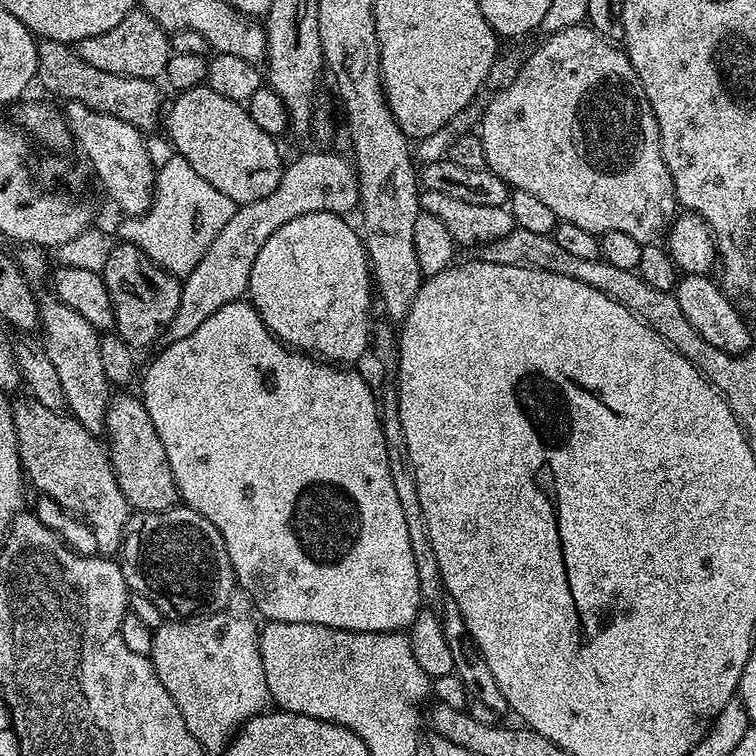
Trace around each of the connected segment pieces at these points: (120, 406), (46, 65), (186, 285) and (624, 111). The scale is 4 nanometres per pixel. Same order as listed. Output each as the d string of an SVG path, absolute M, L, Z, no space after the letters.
M113 395L106 410L103 435L108 436L106 451L118 478L118 490L122 490L122 498L126 498L129 509L136 512L161 512L177 507L174 470L170 470L166 446L162 446L162 438L158 438L158 430L154 430L154 422L150 422L150 414L139 395Z
M40 40L36 46L38 66L36 80L48 92L61 96L61 101L82 102L95 112L105 112L114 118L122 118L122 122L130 122L130 126L141 132L151 133L152 127L162 120L162 104L160 108L160 92L153 81L146 78L130 78L122 74L106 74L106 70L98 70L98 66L90 66L82 57L76 55L69 45L53 40Z
M304 152L293 164L291 161L285 167L278 186L274 186L266 198L258 198L258 202L237 207L234 218L230 218L230 222L218 230L218 238L214 238L206 254L202 254L202 262L198 262L198 266L194 266L194 270L183 277L178 314L174 314L163 334L164 344L173 344L178 342L178 338L194 334L194 330L198 330L198 326L202 326L210 314L222 310L222 306L241 299L247 293L254 258L258 258L258 250L266 246L266 238L270 238L274 230L302 214L348 214L351 208L353 211L359 205L360 183L356 169L353 161L344 156L335 156L332 152Z
M587 23L575 24L566 30L558 30L545 35L543 39L544 41L529 56L523 57L515 78L502 91L495 93L488 105L486 103L483 105L478 135L482 142L482 150L486 154L488 171L505 180L509 189L526 190L529 194L534 194L534 198L540 199L545 206L550 206L550 210L554 210L557 221L574 222L574 226L597 234L610 230L622 230L622 234L630 234L630 238L634 238L642 246L663 237L678 212L676 191L674 182L670 178L670 170L662 158L658 122L654 118L654 110L646 98L646 90L642 90L642 82L627 52L613 41L600 36Z

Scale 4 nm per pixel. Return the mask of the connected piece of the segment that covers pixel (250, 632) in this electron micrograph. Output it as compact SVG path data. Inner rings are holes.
M225 610L190 620L160 622L164 624L157 623L152 634L150 659L154 670L162 686L166 686L170 698L174 698L178 710L182 710L182 722L186 722L186 730L190 730L192 737L208 754L223 753L240 725L245 724L251 716L259 716L270 704L266 676L262 670L257 625L230 613Z

